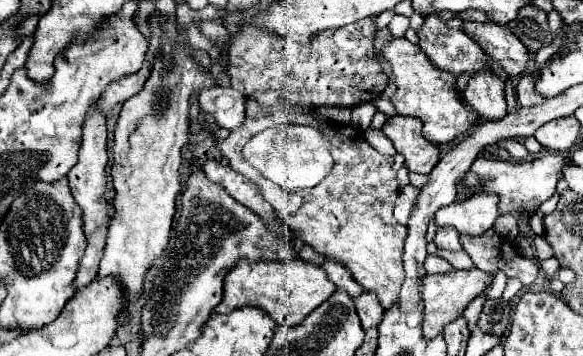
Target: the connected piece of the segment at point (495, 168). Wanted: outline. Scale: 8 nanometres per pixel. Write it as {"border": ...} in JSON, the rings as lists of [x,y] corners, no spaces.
{"border":[[[544,156],[532,162],[500,162],[500,160],[486,160],[476,158],[472,164],[472,172],[478,176],[478,192],[496,194],[500,198],[498,212],[500,214],[514,214],[518,218],[530,216],[538,210],[538,206],[546,200],[550,200],[556,192],[556,184],[562,176],[562,166],[566,158],[562,156]]]}

